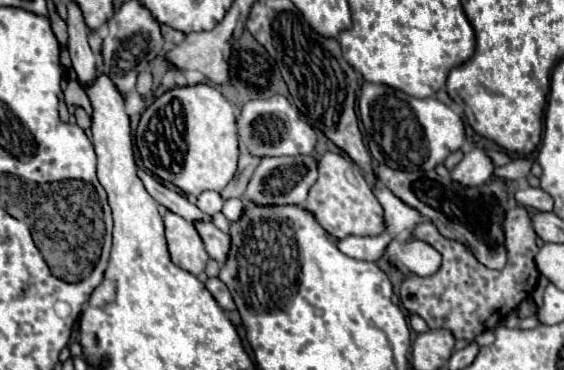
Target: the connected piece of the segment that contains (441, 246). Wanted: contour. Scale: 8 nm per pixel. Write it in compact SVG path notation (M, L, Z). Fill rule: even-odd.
M526 207L506 211L504 235L508 261L502 271L492 271L488 267L482 267L482 263L478 263L474 255L470 255L470 251L462 247L462 243L454 243L454 239L446 239L444 235L440 235L434 223L424 221L416 225L412 237L432 245L442 255L442 265L430 277L404 277L400 287L402 305L410 313L420 315L430 329L448 329L454 335L454 339L464 339L468 343L472 343L476 335L494 329L512 309L516 309L534 291L540 277L534 263L534 257L538 253L538 237L534 233L530 211Z

